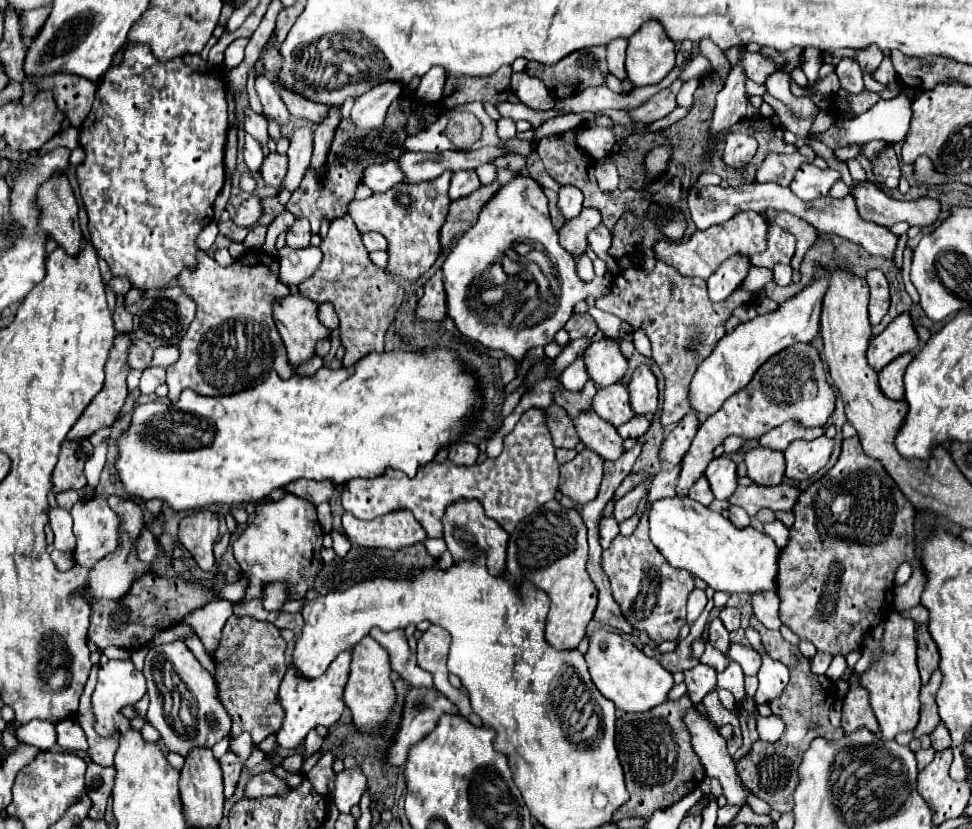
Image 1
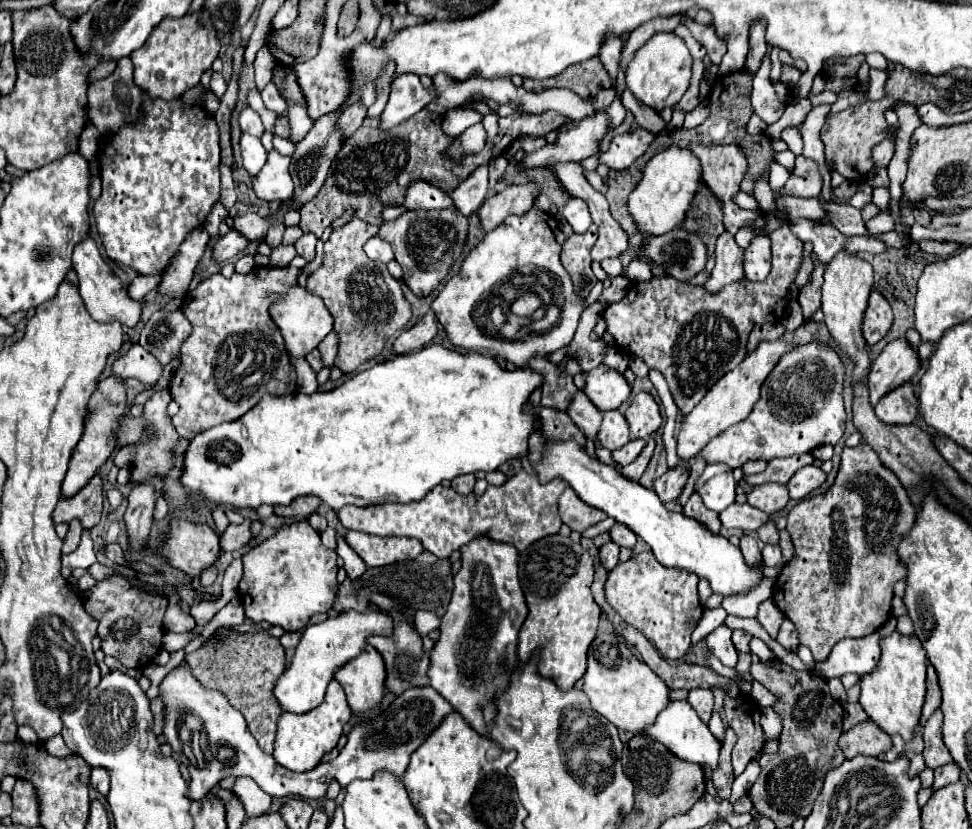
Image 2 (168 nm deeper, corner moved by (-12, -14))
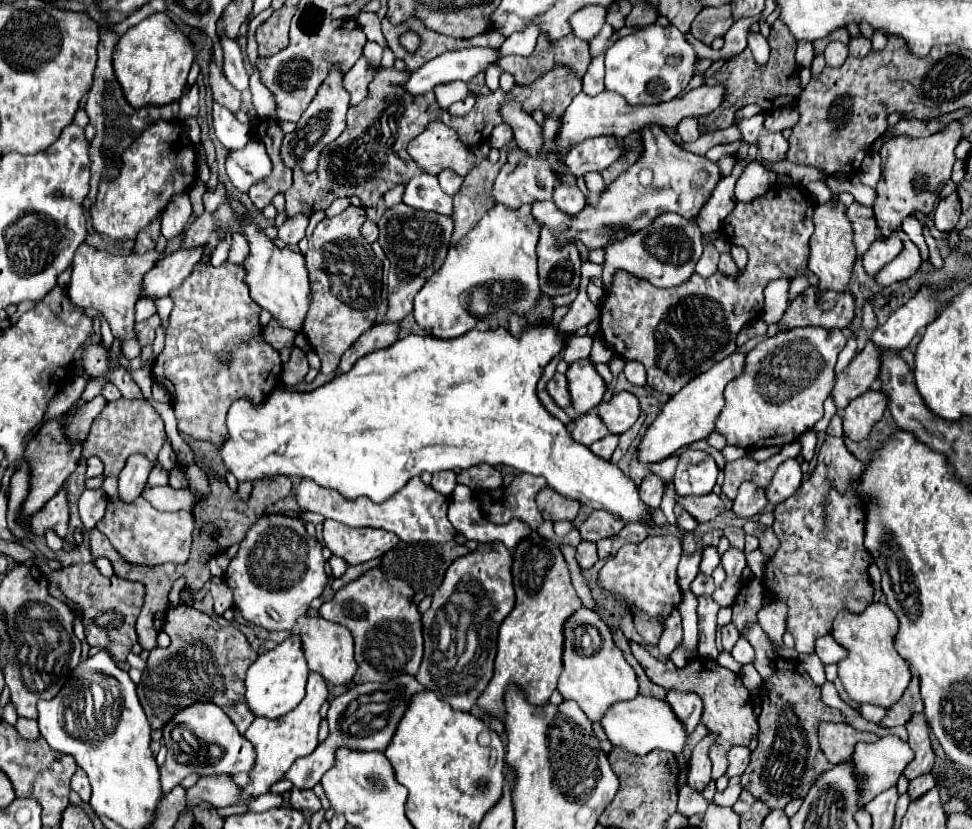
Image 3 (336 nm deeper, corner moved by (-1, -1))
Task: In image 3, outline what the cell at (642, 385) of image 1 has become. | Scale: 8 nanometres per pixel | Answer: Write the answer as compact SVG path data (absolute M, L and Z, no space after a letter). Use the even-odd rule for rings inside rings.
M618 393L610 401L600 403L596 407L596 413L610 433L620 435L638 419L640 405L632 393Z

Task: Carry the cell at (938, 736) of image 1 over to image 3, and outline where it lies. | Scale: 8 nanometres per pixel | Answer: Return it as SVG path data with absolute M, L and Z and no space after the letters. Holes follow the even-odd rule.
M932 773L922 775L922 777L916 777L916 779L914 779L914 781L910 781L910 785L908 785L908 795L910 795L910 801L914 801L914 799L922 797L922 795L924 795L924 793L928 793L934 785L936 785L936 783L934 783Z

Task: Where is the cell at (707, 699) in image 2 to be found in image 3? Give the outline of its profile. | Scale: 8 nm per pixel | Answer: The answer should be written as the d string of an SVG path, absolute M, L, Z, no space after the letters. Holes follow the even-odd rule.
M668 691L666 699L668 699L670 709L684 723L686 733L690 735L696 729L696 725L700 723L702 699L696 697L694 693L680 693L680 691Z

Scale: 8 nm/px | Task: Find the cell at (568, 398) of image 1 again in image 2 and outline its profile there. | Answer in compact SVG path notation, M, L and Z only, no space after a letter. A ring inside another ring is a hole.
M533 358L529 362L529 368L543 376L541 406L549 406L559 412L567 412L575 394L581 392L573 384L573 378L567 372L561 372L557 366L553 366L547 358Z

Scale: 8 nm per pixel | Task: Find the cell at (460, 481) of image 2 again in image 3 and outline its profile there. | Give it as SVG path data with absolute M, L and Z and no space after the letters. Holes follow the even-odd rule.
M440 471L440 475L432 475L430 487L434 491L442 493L444 497L448 497L454 491L454 487L456 487L456 475L454 475L454 471Z

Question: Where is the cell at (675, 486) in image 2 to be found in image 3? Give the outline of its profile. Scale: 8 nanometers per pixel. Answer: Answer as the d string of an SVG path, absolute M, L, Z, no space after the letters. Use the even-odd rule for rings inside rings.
M648 473L640 485L640 501L648 507L648 515L652 515L660 507L662 495L664 495L664 481Z

